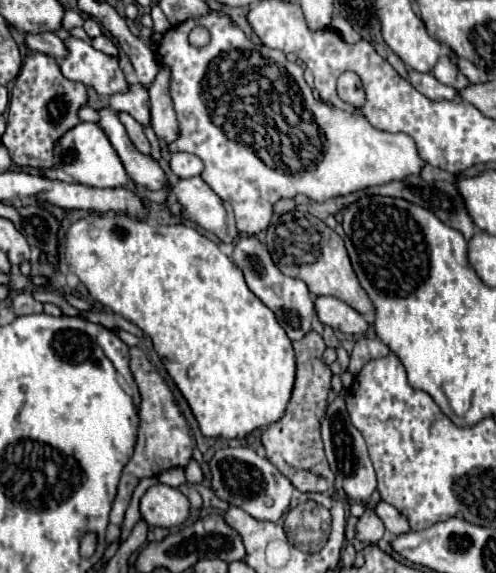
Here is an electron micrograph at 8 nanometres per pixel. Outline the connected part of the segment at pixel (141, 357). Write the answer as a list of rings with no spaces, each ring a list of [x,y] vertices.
[[[131,347],[131,373],[133,373],[133,377],[139,385],[139,393],[141,393],[141,407],[139,407],[141,423],[139,423],[135,453],[129,459],[129,463],[125,465],[121,481],[119,481],[117,497],[115,497],[113,509],[111,509],[111,523],[123,523],[123,515],[131,501],[133,489],[137,487],[137,483],[141,479],[157,477],[159,473],[163,473],[171,467],[185,469],[185,465],[191,461],[191,453],[193,453],[193,437],[189,433],[189,423],[183,417],[181,407],[179,407],[173,391],[169,389],[167,381],[159,375],[157,367],[149,361],[147,351],[143,347]]]

